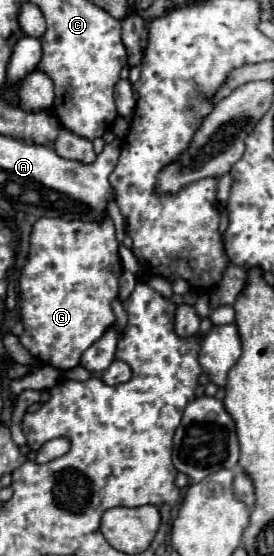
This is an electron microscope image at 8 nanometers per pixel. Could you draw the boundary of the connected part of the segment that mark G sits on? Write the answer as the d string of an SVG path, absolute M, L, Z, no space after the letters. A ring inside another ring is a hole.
M40 218L34 228L32 228L32 236L30 236L30 254L28 254L28 262L26 266L22 268L22 274L20 274L20 316L22 316L22 324L24 324L24 334L20 336L20 342L22 346L36 358L40 360L42 364L48 364L48 366L54 366L58 370L72 370L80 364L80 356L86 348L90 348L94 342L98 342L102 338L102 334L114 324L114 312L112 312L112 300L118 296L118 282L120 282L120 276L122 276L122 262L120 262L120 256L118 256L118 242L116 242L116 236L114 236L114 224L112 220L106 220L102 224L96 224L96 222L80 222L80 220L74 220L74 222L66 222L62 218Z

